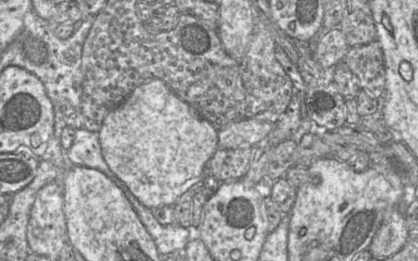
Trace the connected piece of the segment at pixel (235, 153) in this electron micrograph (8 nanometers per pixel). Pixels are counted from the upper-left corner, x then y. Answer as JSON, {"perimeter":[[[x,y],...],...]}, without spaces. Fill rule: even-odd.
{"perimeter":[[[253,147],[218,148],[207,163],[208,174],[220,182],[242,179],[247,173]]]}

